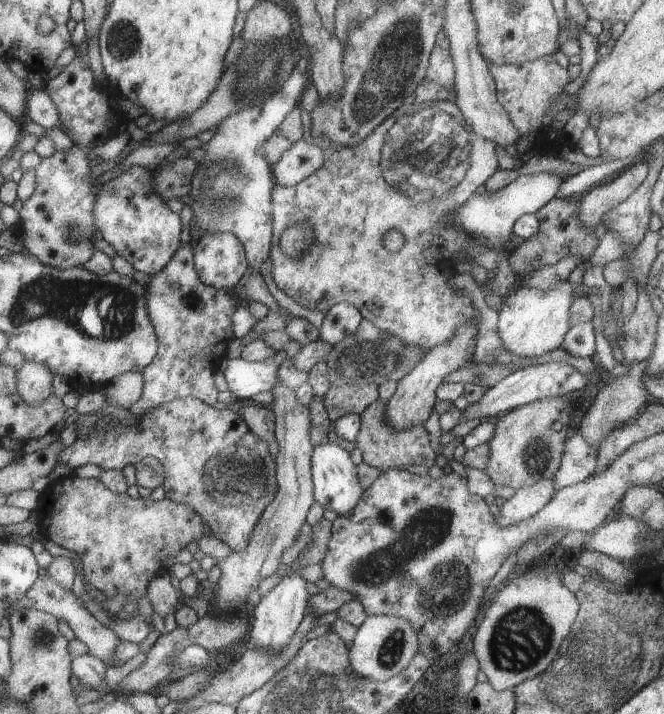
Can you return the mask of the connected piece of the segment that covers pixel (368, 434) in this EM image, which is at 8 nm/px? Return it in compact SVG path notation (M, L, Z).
M382 399L362 411L362 430L356 438L357 447L362 452L363 462L367 465L379 468L382 472L388 469L404 469L410 464L418 464L418 466L426 466L430 468L436 464L437 454L434 453L430 445L430 435L423 425L414 428L399 431L391 427L385 418L386 403Z

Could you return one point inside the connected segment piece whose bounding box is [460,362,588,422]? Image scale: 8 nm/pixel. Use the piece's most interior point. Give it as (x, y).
(540, 381)

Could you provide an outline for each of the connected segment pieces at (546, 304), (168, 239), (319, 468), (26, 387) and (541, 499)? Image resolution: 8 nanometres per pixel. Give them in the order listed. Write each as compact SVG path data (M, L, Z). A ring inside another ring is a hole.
M568 281L545 292L536 287L518 288L514 294L503 299L499 308L497 331L504 348L516 356L526 358L536 358L560 348L563 346L562 340L566 338L568 330L571 330L568 316L570 316L570 306L574 298L588 294L590 290L584 284L572 288Z
M138 165L101 186L95 202L95 225L100 232L99 237L104 238L110 246L113 246L117 255L126 258L136 270L152 277L158 275L174 258L174 252L178 250L180 232L182 232L180 216L174 214L170 208L166 208L162 197L154 190L154 184L150 186L148 170Z
M324 443L315 448L312 455L312 472L315 481L315 497L324 510L334 510L338 516L349 516L356 506L363 502L366 493L360 485L357 475L357 466L352 463L350 453L337 445Z
M35 361L26 362L17 370L20 396L29 405L39 405L52 394L53 372Z
M553 478L542 479L527 488L520 487L512 498L502 504L500 513L496 515L498 526L507 527L531 519L552 500L555 492Z

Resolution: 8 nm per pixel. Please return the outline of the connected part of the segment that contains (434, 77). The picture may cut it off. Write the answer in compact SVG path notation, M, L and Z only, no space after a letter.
M442 30L437 34L435 48L430 55L430 66L426 78L442 86L452 87L455 83L455 66L450 56L449 40Z

